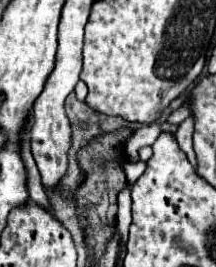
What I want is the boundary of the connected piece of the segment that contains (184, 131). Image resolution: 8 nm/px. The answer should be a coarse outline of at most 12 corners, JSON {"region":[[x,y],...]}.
{"region":[[188,116],[176,130],[180,148],[196,166],[192,150],[194,118]]}

